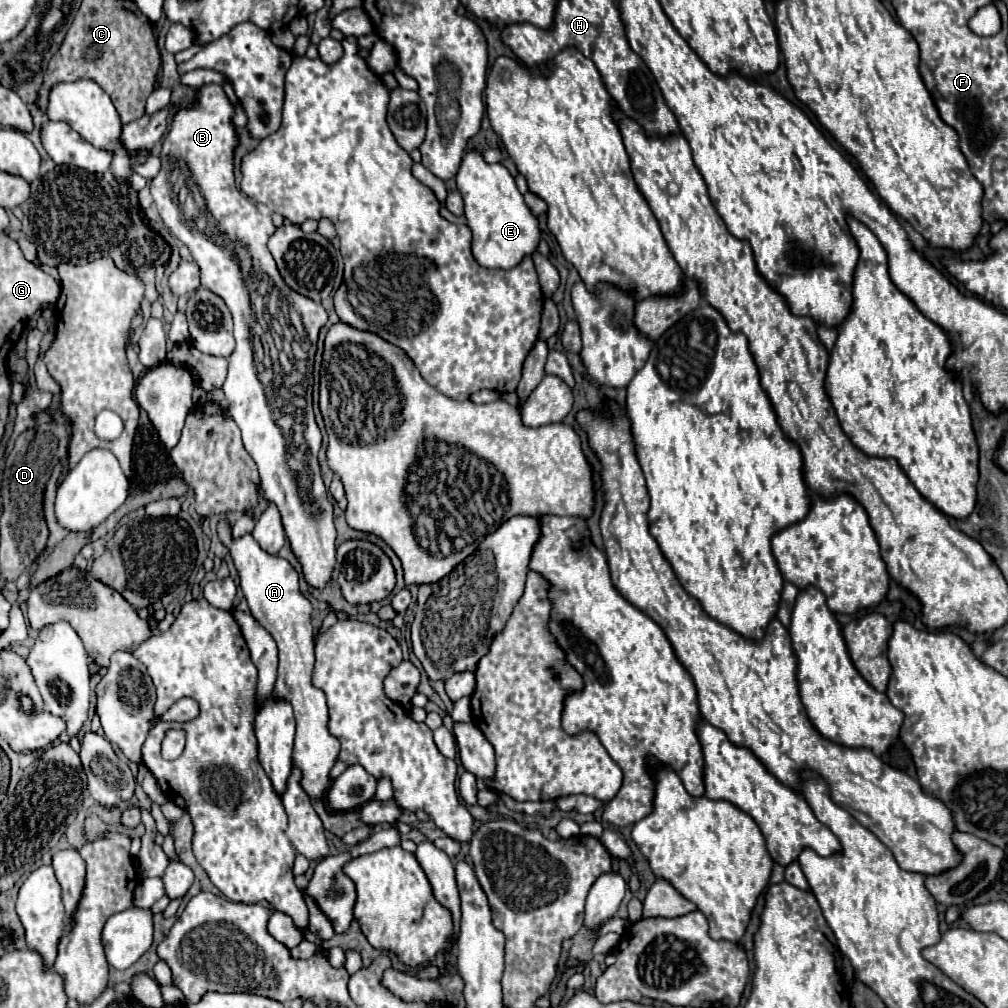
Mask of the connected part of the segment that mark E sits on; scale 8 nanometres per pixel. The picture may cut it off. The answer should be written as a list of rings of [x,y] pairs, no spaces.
[[[468,150],[456,174],[456,184],[464,198],[468,226],[474,234],[472,254],[480,266],[508,270],[520,264],[524,256],[530,256],[538,248],[538,220],[526,206],[524,196],[518,192],[516,182],[506,166],[488,164],[482,154]]]

